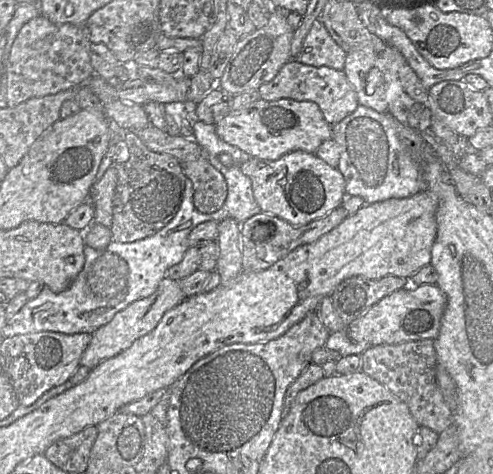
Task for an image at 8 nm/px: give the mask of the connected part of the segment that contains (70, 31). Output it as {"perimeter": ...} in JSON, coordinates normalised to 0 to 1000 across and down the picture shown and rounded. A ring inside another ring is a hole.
{"perimeter":[[[83,30],[55,44],[28,82],[10,139],[14,222],[24,226],[67,205],[162,186],[164,173],[193,156],[183,127],[183,93],[168,55],[146,49],[114,51]]]}

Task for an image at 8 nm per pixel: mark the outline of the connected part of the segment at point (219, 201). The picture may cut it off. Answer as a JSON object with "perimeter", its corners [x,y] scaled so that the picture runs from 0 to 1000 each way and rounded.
{"perimeter":[[[414,331],[365,344],[391,386],[396,437],[410,449],[446,441],[460,416],[460,386],[448,363]]]}

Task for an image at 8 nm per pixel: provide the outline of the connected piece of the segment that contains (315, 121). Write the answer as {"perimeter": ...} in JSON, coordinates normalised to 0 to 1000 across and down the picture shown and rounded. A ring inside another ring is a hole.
{"perimeter":[[[527,207],[485,230],[467,232],[436,268],[438,281],[456,300],[511,331],[542,338],[562,338],[592,319],[639,323],[653,300],[673,291],[673,266],[655,249],[639,215],[586,207],[554,213]]]}

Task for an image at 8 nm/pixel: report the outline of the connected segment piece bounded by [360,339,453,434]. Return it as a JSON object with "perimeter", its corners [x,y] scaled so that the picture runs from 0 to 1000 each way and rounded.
{"perimeter":[[[876,715],[753,730],[732,749],[732,783],[819,848],[846,895],[892,916],[919,897],[919,876],[884,802],[886,753]]]}

